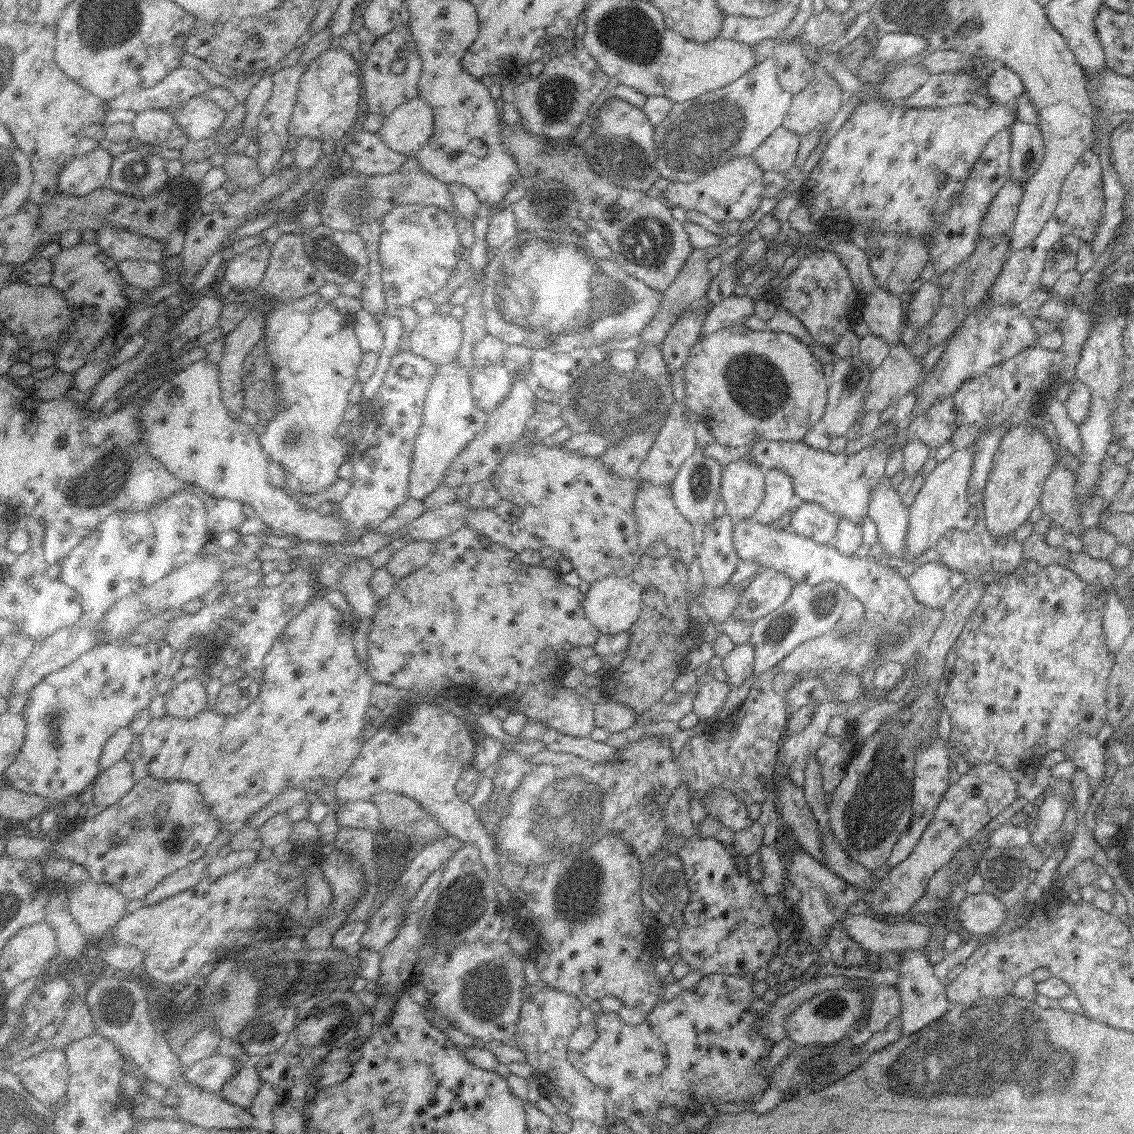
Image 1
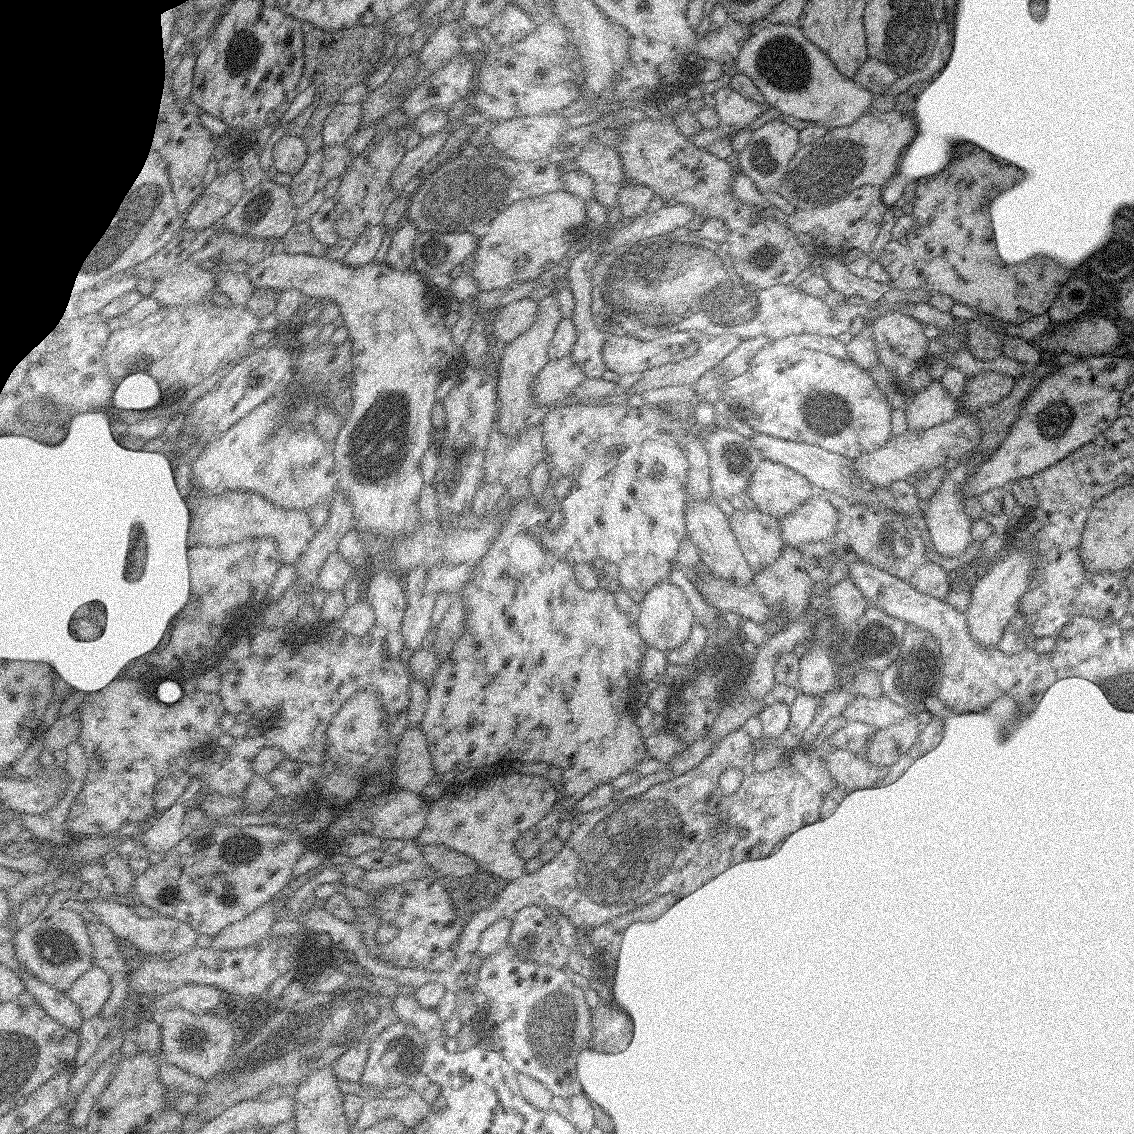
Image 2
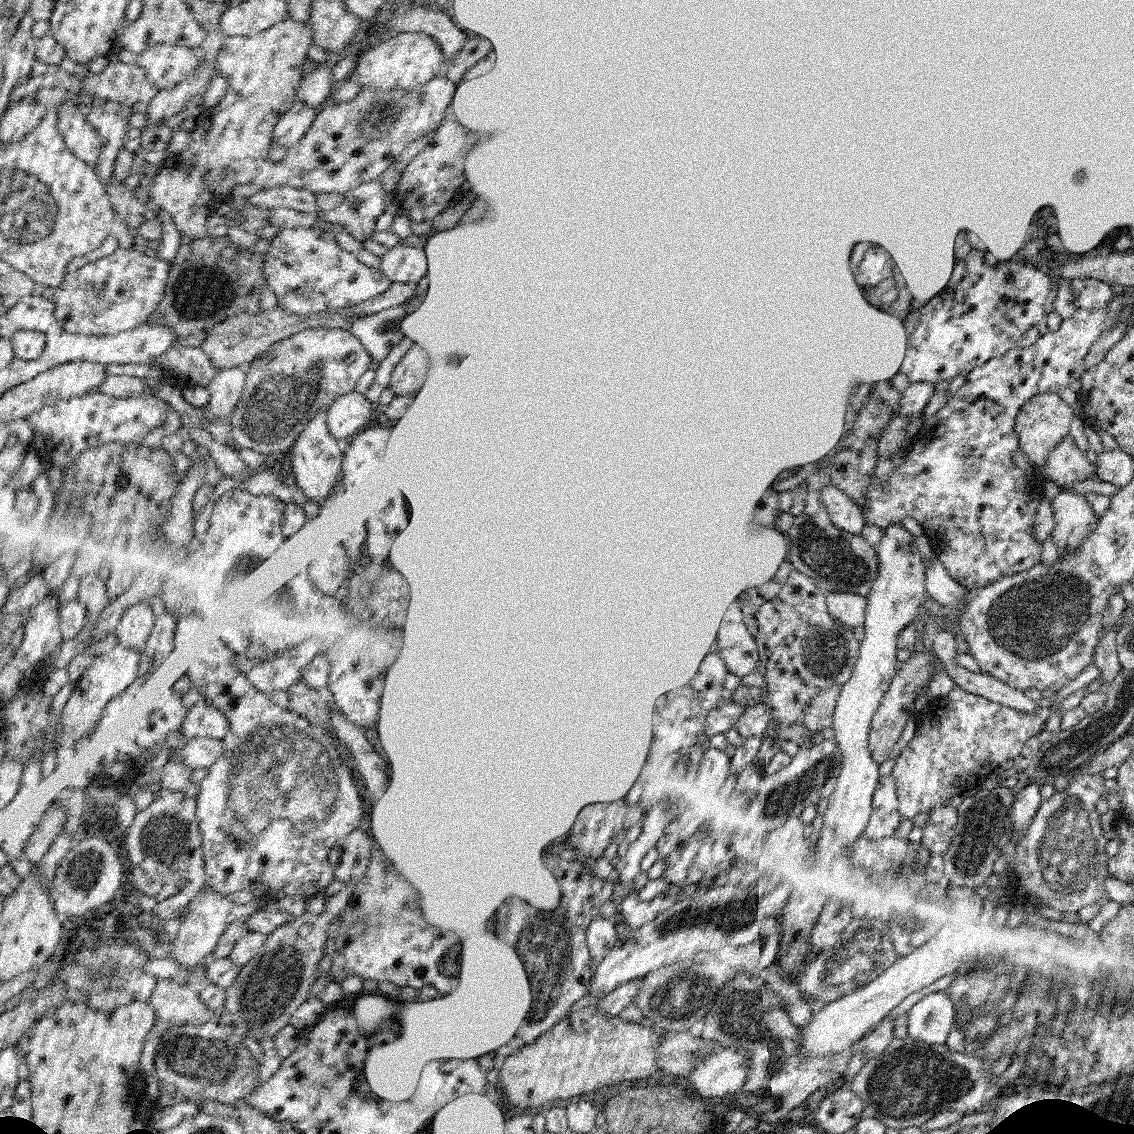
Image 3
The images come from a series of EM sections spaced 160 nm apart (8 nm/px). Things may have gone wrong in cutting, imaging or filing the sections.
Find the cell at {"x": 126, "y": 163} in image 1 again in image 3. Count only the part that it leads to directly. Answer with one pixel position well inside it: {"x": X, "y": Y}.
{"x": 108, "y": 122}

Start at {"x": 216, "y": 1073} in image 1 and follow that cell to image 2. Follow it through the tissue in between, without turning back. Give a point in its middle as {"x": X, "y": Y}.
{"x": 245, "y": 1117}

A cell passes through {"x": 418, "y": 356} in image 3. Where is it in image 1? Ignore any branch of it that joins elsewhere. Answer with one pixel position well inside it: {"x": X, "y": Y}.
{"x": 490, "y": 384}

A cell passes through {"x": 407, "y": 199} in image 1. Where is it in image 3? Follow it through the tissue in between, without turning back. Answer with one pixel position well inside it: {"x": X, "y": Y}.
{"x": 354, "y": 142}

